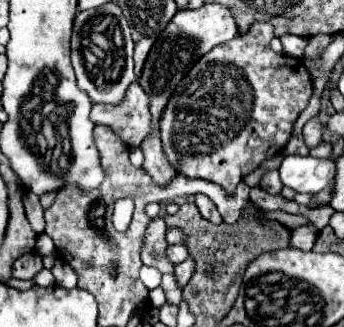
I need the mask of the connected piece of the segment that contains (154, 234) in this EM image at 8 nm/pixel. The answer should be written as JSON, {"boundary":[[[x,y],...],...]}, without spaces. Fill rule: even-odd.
{"boundary":[[[156,217],[154,223],[148,227],[146,245],[142,251],[144,265],[156,267],[160,273],[174,273],[174,263],[166,255],[166,221],[162,217]]]}

